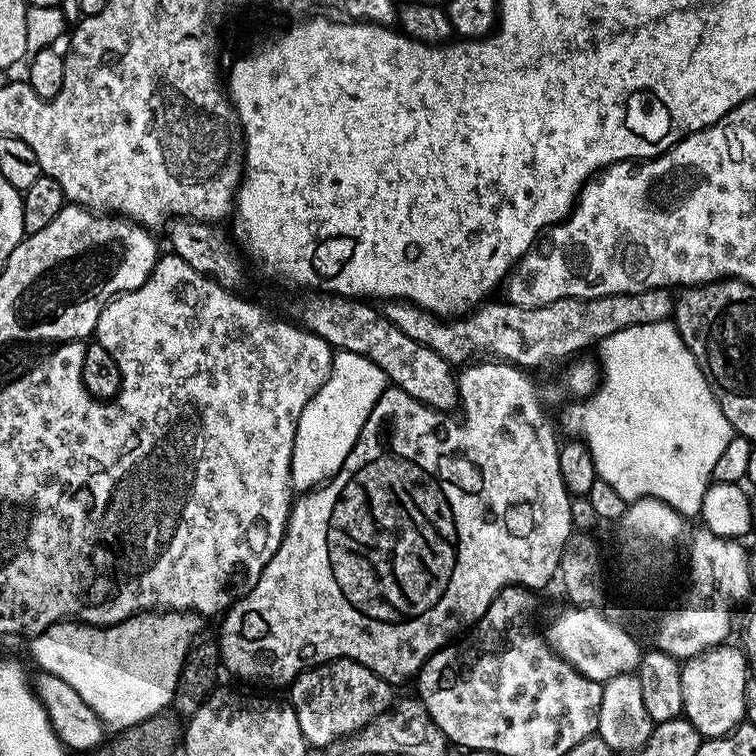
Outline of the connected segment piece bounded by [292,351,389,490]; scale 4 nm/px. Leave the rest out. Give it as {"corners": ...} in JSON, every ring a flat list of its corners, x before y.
{"corners":[[342,351,333,355,332,369,326,382,318,394,306,402,306,410,302,410,302,418,298,418,292,455,293,489,311,490,336,475,358,442,358,434,362,434,362,426,366,426,370,410,374,410,378,398,387,387,386,374,374,366,370,358]]}

